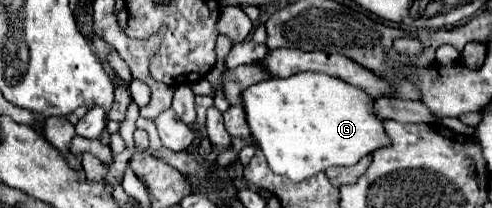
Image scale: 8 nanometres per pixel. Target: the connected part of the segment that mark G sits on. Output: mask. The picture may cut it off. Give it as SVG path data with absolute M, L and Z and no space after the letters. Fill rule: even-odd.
M297 73L287 79L267 79L251 85L243 93L243 107L251 133L257 139L257 145L263 149L271 171L275 171L277 175L285 175L291 181L309 179L325 171L327 167L355 165L361 157L391 145L381 119L373 111L371 95L343 79L325 73Z

